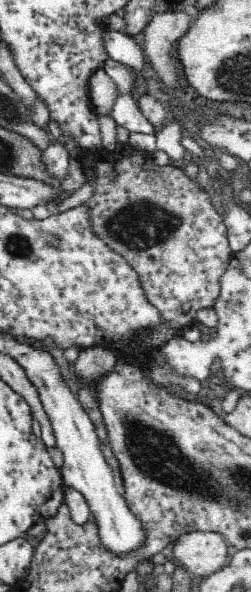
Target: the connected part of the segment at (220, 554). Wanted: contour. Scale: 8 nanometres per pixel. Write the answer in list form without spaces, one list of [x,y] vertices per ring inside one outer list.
[[[190,532],[173,542],[173,559],[192,576],[212,575],[228,559],[228,544],[219,533]]]

